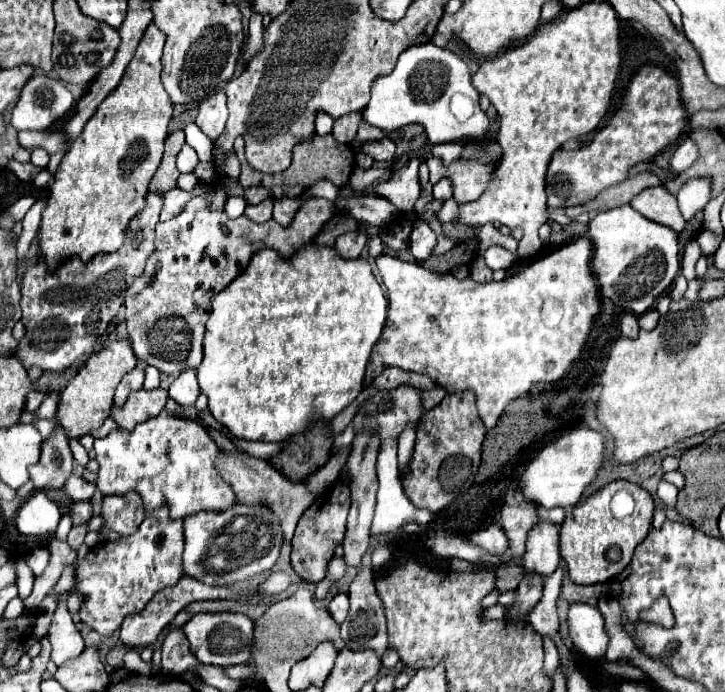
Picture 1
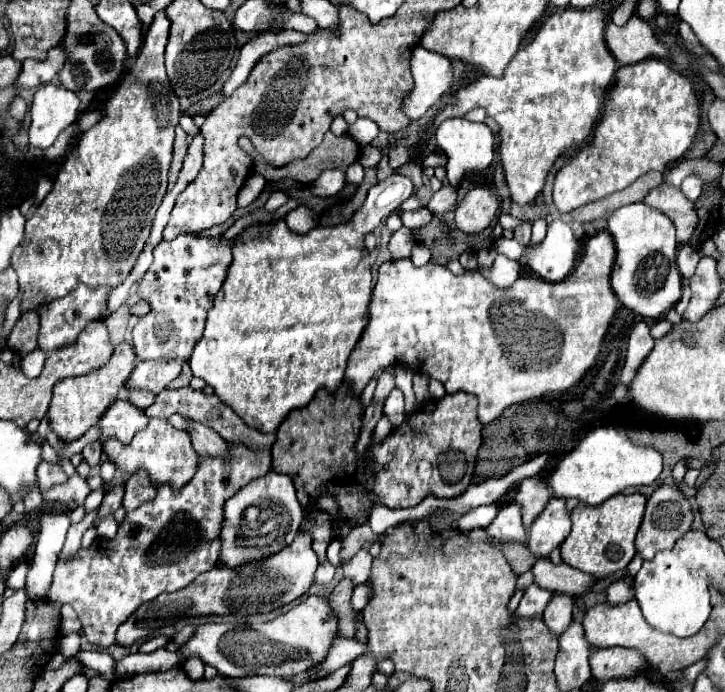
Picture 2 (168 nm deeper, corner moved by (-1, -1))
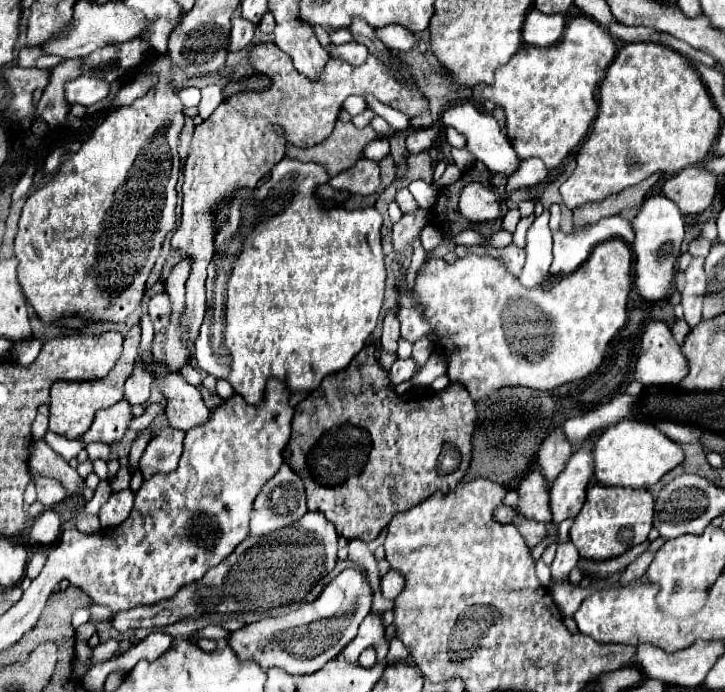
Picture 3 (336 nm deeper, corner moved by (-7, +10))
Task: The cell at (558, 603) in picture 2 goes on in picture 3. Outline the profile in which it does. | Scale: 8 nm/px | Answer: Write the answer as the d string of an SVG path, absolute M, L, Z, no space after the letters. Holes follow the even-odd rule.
M568 540L568 542L558 542L558 552L556 552L556 558L552 562L552 576L558 578L558 580L566 580L568 578L568 572L576 566L576 562L580 560L578 556L578 550L574 548L574 544Z

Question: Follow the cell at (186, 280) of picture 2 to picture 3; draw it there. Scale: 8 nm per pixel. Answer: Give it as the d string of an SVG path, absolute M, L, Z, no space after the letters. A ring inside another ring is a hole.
M162 292L162 294L156 294L152 296L152 300L148 302L148 314L154 322L154 330L156 332L164 332L168 328L168 316L170 316L170 300L168 296Z

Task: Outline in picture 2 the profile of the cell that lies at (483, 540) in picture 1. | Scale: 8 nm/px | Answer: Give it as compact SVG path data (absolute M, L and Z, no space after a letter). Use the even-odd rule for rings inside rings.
M510 503L500 509L496 519L484 527L488 539L496 543L512 543L512 541L526 541L526 531L522 527L520 519L520 507L516 503Z

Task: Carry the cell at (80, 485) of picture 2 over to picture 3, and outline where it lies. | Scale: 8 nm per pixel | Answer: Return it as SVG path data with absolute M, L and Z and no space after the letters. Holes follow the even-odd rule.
M34 476L34 486L36 488L37 500L46 507L57 504L66 496L62 484L58 484L58 480L48 477Z

